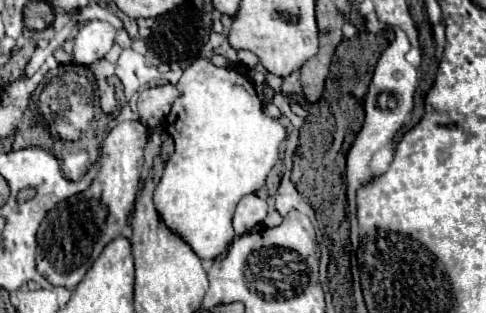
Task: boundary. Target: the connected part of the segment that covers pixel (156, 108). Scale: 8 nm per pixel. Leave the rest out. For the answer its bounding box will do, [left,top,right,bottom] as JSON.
[138,84,176,126]

